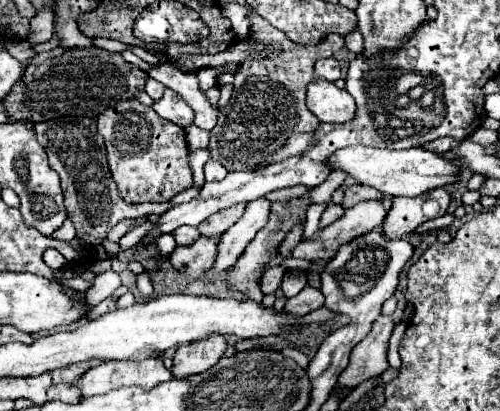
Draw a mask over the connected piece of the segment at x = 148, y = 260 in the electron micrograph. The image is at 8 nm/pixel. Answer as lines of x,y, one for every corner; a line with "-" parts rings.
155,242
149,247
144,247
138,243
131,249
121,252
123,254
118,256
120,261
128,263
137,257
137,261
144,266
145,270
152,270
160,263

